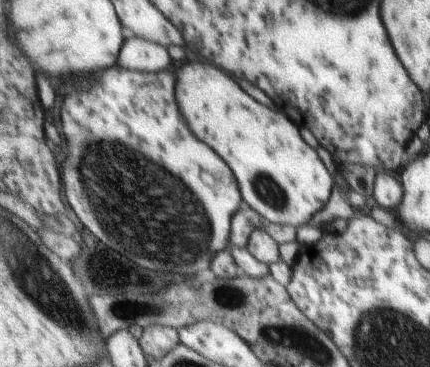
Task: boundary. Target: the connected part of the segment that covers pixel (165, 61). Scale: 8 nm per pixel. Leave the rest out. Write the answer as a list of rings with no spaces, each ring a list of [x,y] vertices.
[[[134,36],[126,37],[118,65],[127,70],[136,70],[146,73],[158,73],[167,70],[172,63],[168,49],[156,45],[150,40]]]

